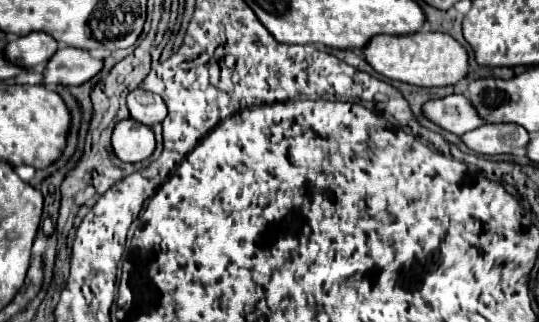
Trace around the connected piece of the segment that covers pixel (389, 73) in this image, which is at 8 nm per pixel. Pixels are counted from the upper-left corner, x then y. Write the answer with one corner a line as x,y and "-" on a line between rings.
415,32
411,36
377,36
363,48
365,60
385,78
407,82
413,86
453,86
467,78
469,54
467,50
449,34
443,32

